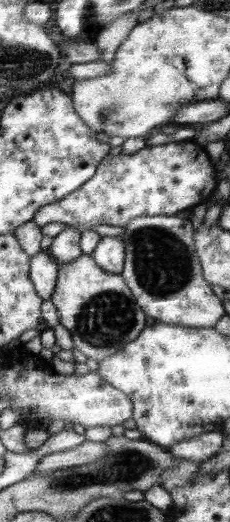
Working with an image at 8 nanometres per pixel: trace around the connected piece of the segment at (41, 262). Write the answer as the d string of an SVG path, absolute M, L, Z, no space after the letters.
M39 250L29 256L28 275L35 292L42 299L49 299L55 288L58 265L47 252Z

